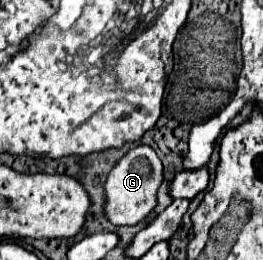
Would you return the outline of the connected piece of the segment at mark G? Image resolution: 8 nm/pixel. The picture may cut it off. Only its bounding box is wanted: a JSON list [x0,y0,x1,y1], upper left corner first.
[103,145,163,225]

